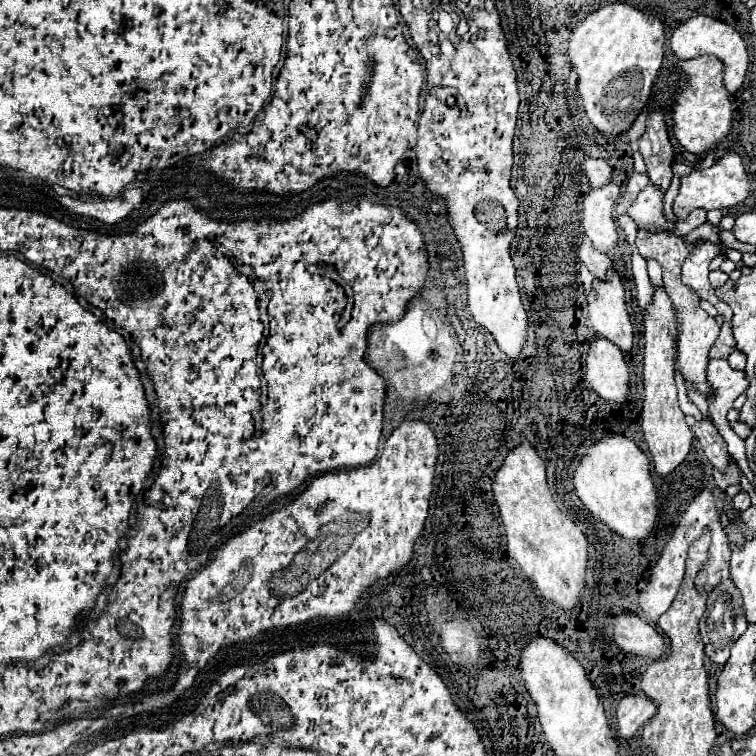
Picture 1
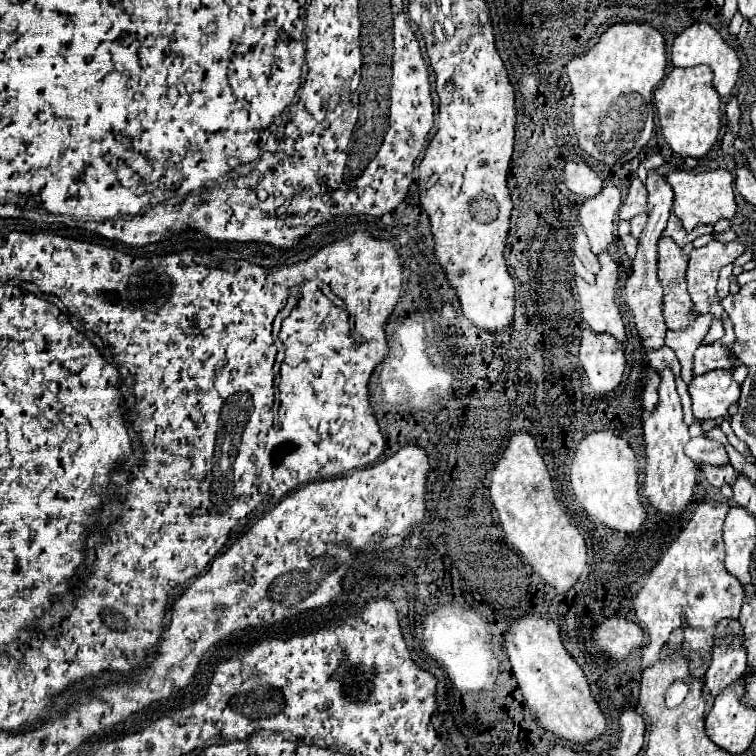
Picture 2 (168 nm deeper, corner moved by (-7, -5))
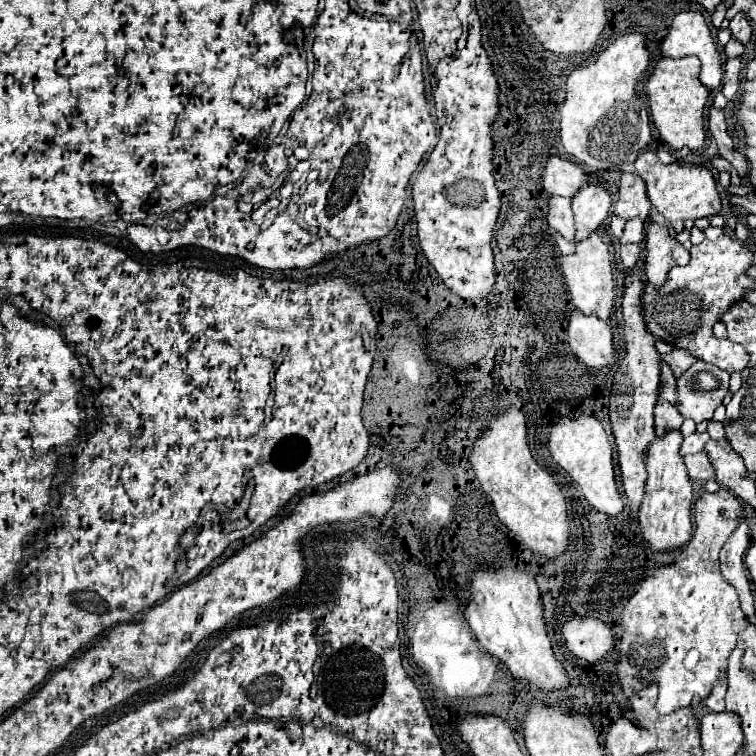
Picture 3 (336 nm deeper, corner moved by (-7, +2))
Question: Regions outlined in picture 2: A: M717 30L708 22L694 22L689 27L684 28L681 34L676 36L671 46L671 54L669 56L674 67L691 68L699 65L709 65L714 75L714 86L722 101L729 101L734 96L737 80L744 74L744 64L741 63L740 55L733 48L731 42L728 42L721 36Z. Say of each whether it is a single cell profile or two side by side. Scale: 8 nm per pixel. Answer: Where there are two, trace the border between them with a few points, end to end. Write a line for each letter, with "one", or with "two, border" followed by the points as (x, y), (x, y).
A: one

